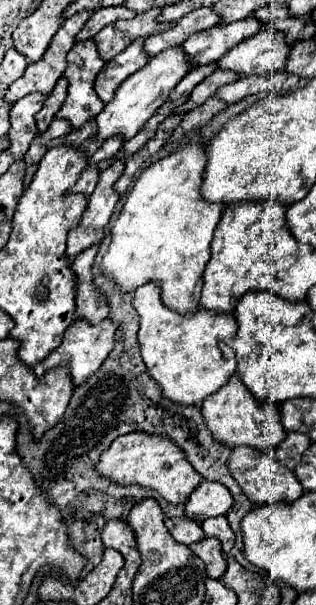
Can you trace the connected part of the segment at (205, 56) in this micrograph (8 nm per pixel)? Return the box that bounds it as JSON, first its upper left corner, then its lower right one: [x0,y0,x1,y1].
[182,17,264,67]

